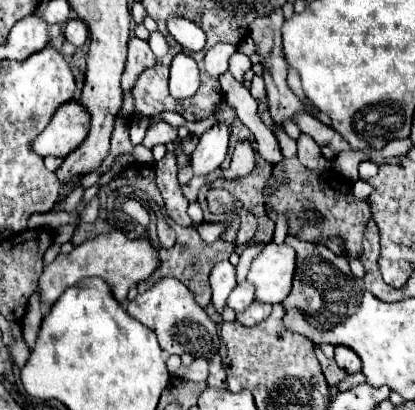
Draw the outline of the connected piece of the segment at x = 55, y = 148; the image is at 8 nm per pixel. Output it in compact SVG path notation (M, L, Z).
M72 100L68 106L60 106L60 110L56 110L52 122L32 144L32 150L40 156L66 158L84 142L88 130L90 112L80 102Z

